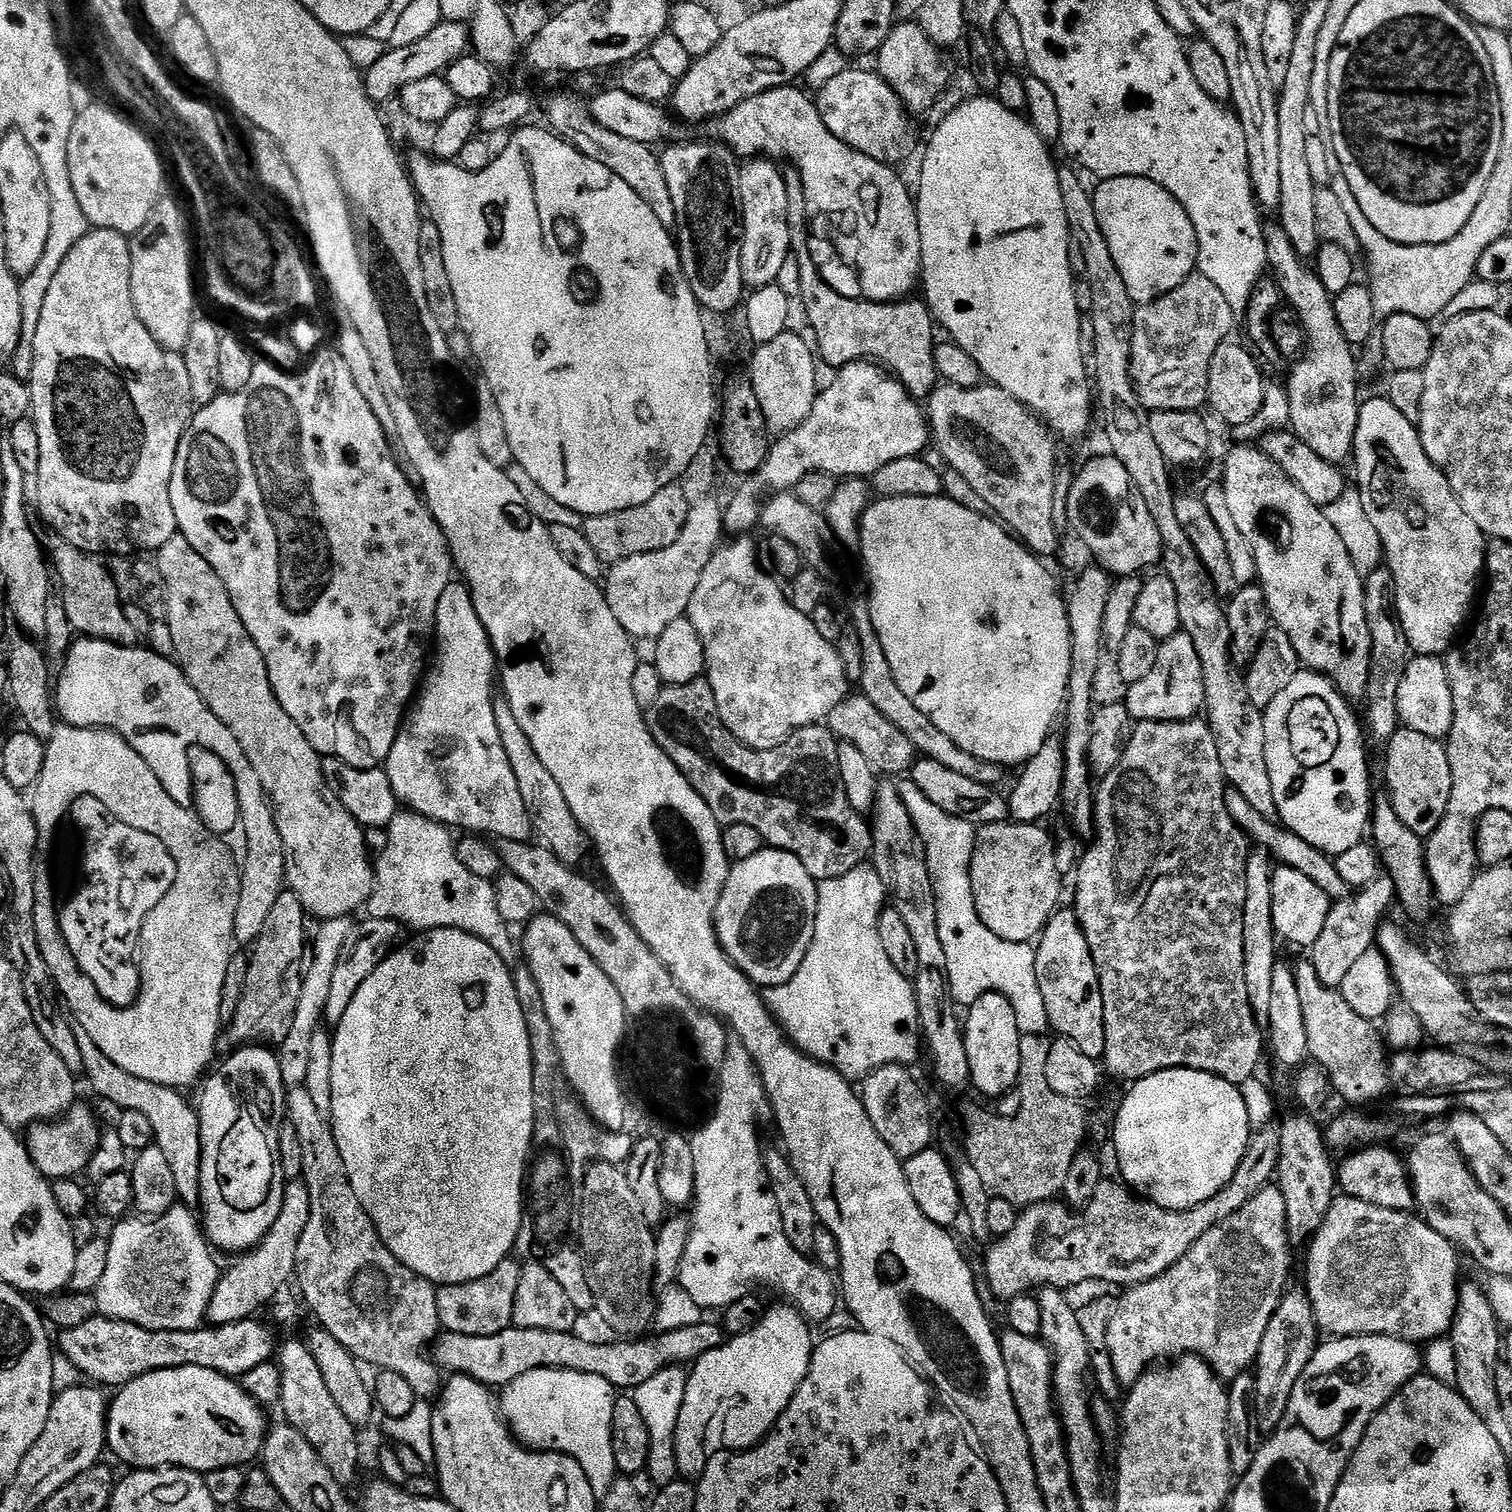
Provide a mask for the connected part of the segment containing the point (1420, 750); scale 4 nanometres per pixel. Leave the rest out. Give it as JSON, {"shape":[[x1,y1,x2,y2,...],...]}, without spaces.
{"shape":[[1399,727,1387,741,1388,757,1384,760,1384,776,1388,779,1387,795,1392,798,1392,805,1414,830,1414,834,1427,838,1438,830,1446,810,1450,806,1450,790,1452,789,1452,767,1447,747,1441,741,1430,738,1426,734,1418,734,1418,730]]}

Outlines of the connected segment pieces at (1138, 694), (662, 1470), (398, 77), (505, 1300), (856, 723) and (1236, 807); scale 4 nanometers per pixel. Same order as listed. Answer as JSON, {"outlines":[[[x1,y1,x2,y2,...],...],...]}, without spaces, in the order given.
{"outlines":[[[1181,630,1163,641,1159,647,1154,668,1140,682,1127,685,1128,697,1123,697,1122,703,1136,722,1174,722,1199,717,1204,708,1206,686,1202,662,1198,658,1198,650,1194,650,1194,642,1187,632]],[[683,1367,663,1368,658,1370,658,1374,654,1374,654,1378,650,1378,650,1382,642,1382,642,1386,638,1386,631,1393,643,1421,646,1422,646,1429,649,1430,650,1454,646,1476,656,1483,657,1489,665,1488,670,1482,677,1480,682,1468,676,1460,676,1427,678,1414,682,1414,682,1402,686,1398,687,1381,688,1372]],[[443,19,438,26,434,26,434,30,430,30,430,34,422,37,422,42,410,42,410,46,397,48,389,47,384,56,363,73,366,94,376,105,384,106,387,100,395,101,401,90,410,86,410,82,447,73,448,67,469,55,471,48,471,28,462,22]],[[509,1258,490,1274,461,1284,442,1284,436,1289,438,1318,443,1331,454,1334,498,1334,513,1327,514,1294,518,1294,521,1261]],[[845,696,842,703,830,710,826,727,835,734,837,741,858,746,858,750,862,750,866,757,866,762,870,762,877,773,907,773,918,759,917,750,910,738,906,738,906,734,902,734,902,730,898,730,898,726,886,719,879,707,875,703,872,705,864,696]],[[1229,791,1227,797,1228,809,1234,822,1244,831,1244,835,1248,837,1249,841,1266,850,1277,865,1298,870,1298,874,1306,874,1306,878,1310,878,1310,882,1314,882,1314,886,1318,886,1318,890,1325,892,1329,900,1333,902,1342,900,1349,895,1349,886,1346,882,1342,882,1342,874,1338,874,1333,857,1319,852,1317,848,1310,846,1302,838,1298,838,1298,834,1288,831,1275,819,1258,814,1258,810,1254,810,1254,806,1250,806,1250,802,1246,802,1246,798,1242,798,1242,794]]]}

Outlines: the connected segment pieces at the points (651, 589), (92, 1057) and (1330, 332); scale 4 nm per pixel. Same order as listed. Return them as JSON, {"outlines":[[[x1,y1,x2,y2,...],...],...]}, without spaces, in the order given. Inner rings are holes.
{"outlines":[[[716,498,697,499,689,507,686,526,682,534,678,534,674,546,666,546,666,550,654,554,634,554,634,558,626,558,607,569,602,591,608,597,610,610,614,610,614,618,618,618,629,636,637,641,655,641,670,622,687,613,690,598,694,598,694,590,698,587,698,578,702,578,706,562,710,562,720,547,720,535,725,535,724,509,725,505,719,504]],[[73,1023,74,1039,78,1041,82,1053,83,1075,88,1076,92,1088,104,1100,109,1100,120,1112,138,1110,151,1123,155,1147,162,1150,174,1174,176,1198,179,1203,196,1210,200,1208,200,1191,202,1190,202,1134,200,1133,200,1113,195,1107,188,1105,187,1095,177,1089,158,1086,154,1082,146,1082,146,1078,134,1078,134,1074,126,1074,122,1066,110,1062,106,1054,102,1054,99,1046,94,1046,90,1034,82,1030,82,1026]],[[1279,226,1265,227,1264,241,1268,255,1271,279,1280,287,1280,295,1287,307,1296,313,1304,328,1306,347,1302,355,1291,365,1286,391,1290,402,1290,428,1314,454,1326,458,1326,462,1340,466,1353,455,1352,447,1360,417,1360,372,1356,369,1354,345,1342,334,1338,318,1334,314,1333,293,1322,286,1315,267,1308,268,1294,250,1286,230]]]}

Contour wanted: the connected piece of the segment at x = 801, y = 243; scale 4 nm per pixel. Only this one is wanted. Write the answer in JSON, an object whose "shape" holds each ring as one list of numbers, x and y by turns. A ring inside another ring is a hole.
{"shape":[[791,166,783,169,788,195,788,221,792,231,791,253,798,258,801,275,801,294,804,312,808,315,806,324,814,328,817,334,815,347,821,361,829,363,837,370,855,360,867,360,883,366,896,379,901,380,904,389,917,402,927,401,928,395,938,387,936,375,936,337,934,317,927,303,920,298,905,298,890,304,875,304,852,296,843,296,835,292,824,281,822,273,816,269,816,260,812,257,812,248,808,245,808,199,802,186,798,170]]}

